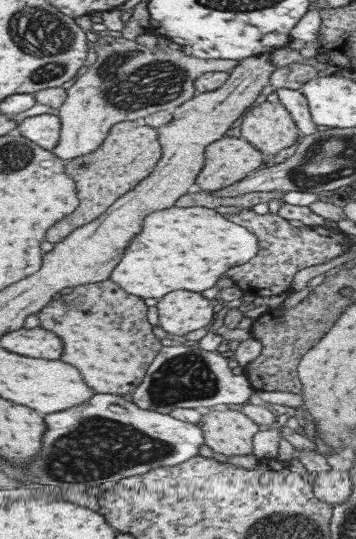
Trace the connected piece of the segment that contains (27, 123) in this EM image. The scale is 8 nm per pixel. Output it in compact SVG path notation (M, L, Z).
M56 113L40 114L24 118L18 123L20 133L38 147L51 151L59 137L60 124Z

